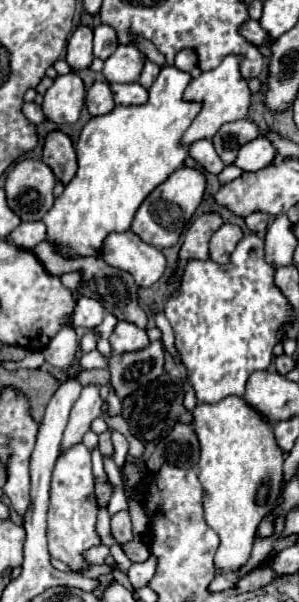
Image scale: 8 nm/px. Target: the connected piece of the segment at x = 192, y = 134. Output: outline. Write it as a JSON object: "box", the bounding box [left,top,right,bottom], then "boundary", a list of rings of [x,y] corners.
{"box":[181,54,251,146],"boundary":[[[229,54],[217,68],[213,68],[209,72],[201,72],[201,76],[191,80],[191,84],[185,90],[185,100],[199,100],[199,102],[203,102],[203,108],[197,114],[197,118],[193,120],[193,124],[187,128],[187,132],[183,134],[183,138],[181,138],[183,144],[189,146],[191,142],[195,142],[199,138],[213,138],[215,132],[225,122],[249,118],[251,90],[249,90],[249,82],[241,76],[239,64],[241,64],[241,56]]]}

